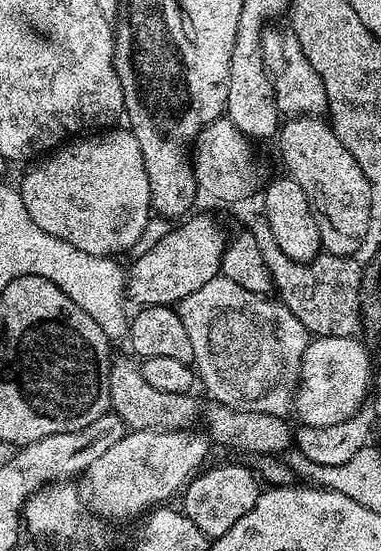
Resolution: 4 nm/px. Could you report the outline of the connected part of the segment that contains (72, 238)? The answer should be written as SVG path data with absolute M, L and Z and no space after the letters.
M116 126L83 138L69 139L33 164L36 165L18 183L18 191L26 206L26 214L34 218L36 225L42 226L46 234L54 234L56 238L70 242L70 246L86 250L91 256L116 258L121 255L119 252L131 253L134 242L142 238L142 230L146 230L146 222L154 212L142 146L138 146L138 138L134 138L131 130Z

